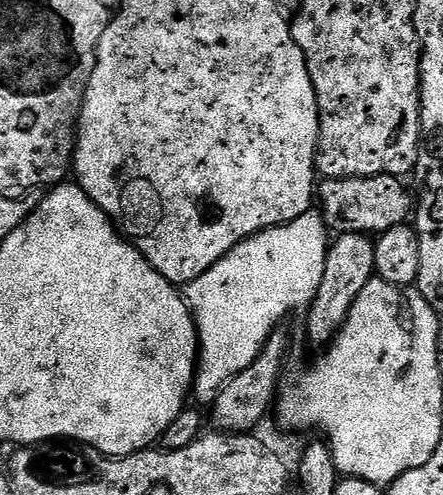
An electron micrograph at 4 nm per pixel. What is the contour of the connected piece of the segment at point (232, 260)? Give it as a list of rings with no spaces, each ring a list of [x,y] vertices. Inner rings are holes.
[[[312,210],[301,214],[301,218],[293,218],[293,222],[282,224],[281,226],[273,226],[266,228],[263,232],[253,234],[248,240],[242,240],[237,246],[233,246],[233,250],[229,250],[229,254],[225,254],[225,258],[221,258],[213,266],[209,266],[209,270],[205,270],[205,274],[201,274],[201,278],[197,278],[193,282],[185,285],[185,299],[191,309],[191,315],[195,318],[195,329],[199,331],[199,358],[197,361],[197,375],[193,385],[193,396],[200,400],[200,405],[214,405],[218,396],[225,390],[225,386],[229,386],[229,382],[233,378],[237,378],[237,374],[241,374],[241,370],[245,370],[248,366],[253,366],[255,359],[263,352],[269,337],[272,332],[280,327],[279,324],[283,320],[283,316],[287,316],[290,312],[295,312],[298,308],[307,310],[315,301],[321,280],[325,278],[325,262],[327,261],[327,249],[329,247],[329,229],[327,223],[322,218],[318,211]]]

